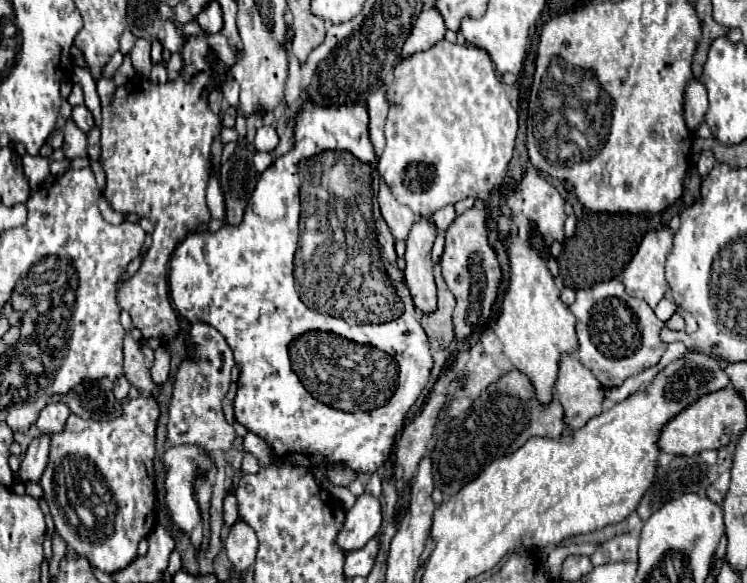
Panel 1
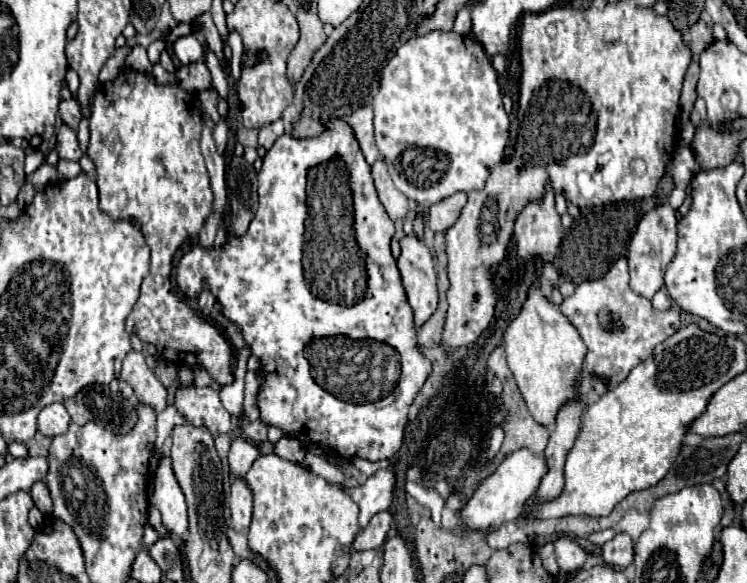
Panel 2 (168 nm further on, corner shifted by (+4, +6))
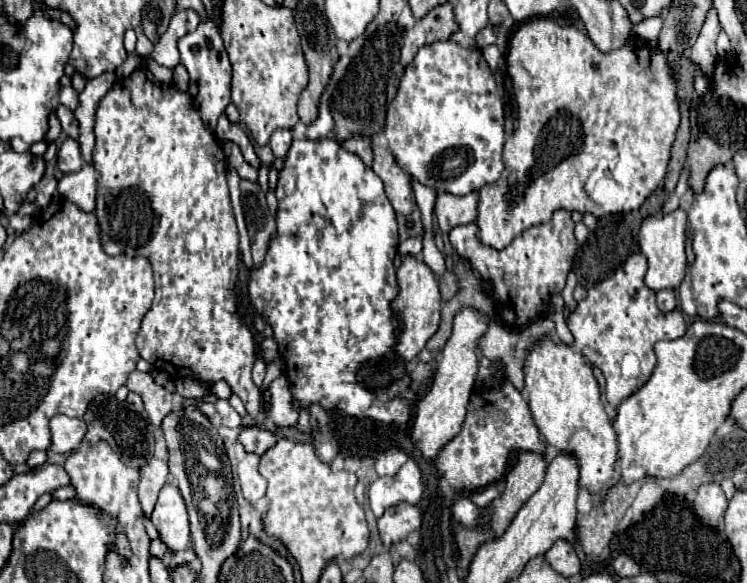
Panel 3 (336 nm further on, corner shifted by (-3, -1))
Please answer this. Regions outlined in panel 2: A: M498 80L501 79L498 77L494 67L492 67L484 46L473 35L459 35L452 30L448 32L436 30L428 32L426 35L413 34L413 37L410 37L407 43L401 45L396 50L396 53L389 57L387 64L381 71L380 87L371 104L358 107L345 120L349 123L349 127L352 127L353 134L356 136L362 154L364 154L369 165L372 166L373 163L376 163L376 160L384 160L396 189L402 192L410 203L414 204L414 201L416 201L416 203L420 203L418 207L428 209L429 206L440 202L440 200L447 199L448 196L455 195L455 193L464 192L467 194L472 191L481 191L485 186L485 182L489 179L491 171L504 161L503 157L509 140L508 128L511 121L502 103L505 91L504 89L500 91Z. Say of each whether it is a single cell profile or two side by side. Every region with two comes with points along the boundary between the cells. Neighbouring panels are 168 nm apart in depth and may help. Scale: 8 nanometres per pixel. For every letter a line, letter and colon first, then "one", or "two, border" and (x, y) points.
A: two, border (371, 104), (374, 144), (381, 159)

